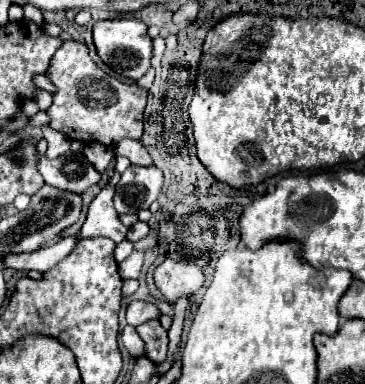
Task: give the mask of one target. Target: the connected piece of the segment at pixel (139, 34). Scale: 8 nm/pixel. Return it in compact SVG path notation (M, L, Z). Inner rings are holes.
M122 16L116 20L100 20L94 24L94 44L98 56L120 76L138 80L152 68L152 38L148 36L148 26L132 16Z

